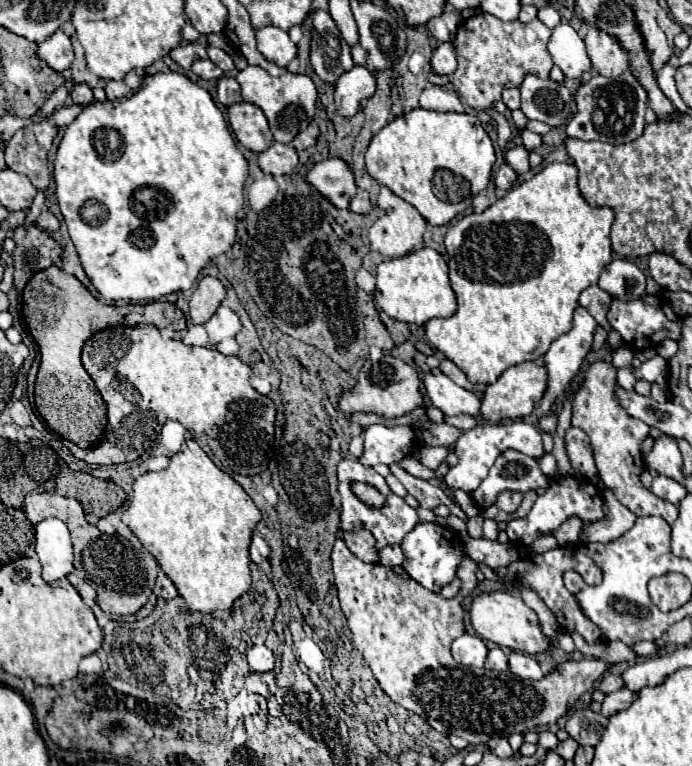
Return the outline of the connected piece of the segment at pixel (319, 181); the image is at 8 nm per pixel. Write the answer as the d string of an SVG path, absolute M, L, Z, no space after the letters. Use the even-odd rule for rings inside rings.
M340 157L326 159L316 163L308 173L306 181L324 195L336 209L348 209L352 195L356 195L358 187L354 183L352 167Z

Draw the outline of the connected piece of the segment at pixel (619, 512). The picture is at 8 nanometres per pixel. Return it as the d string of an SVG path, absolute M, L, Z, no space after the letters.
M604 491L604 503L608 507L606 517L600 523L584 525L582 543L592 543L592 541L608 543L624 535L636 523L636 515L630 513L610 491Z

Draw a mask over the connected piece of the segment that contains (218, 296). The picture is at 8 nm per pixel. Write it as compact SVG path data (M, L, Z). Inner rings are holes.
M204 277L190 297L192 323L206 323L226 297L224 285L216 277Z

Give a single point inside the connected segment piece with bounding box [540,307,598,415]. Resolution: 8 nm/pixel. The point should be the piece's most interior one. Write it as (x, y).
(563, 360)

